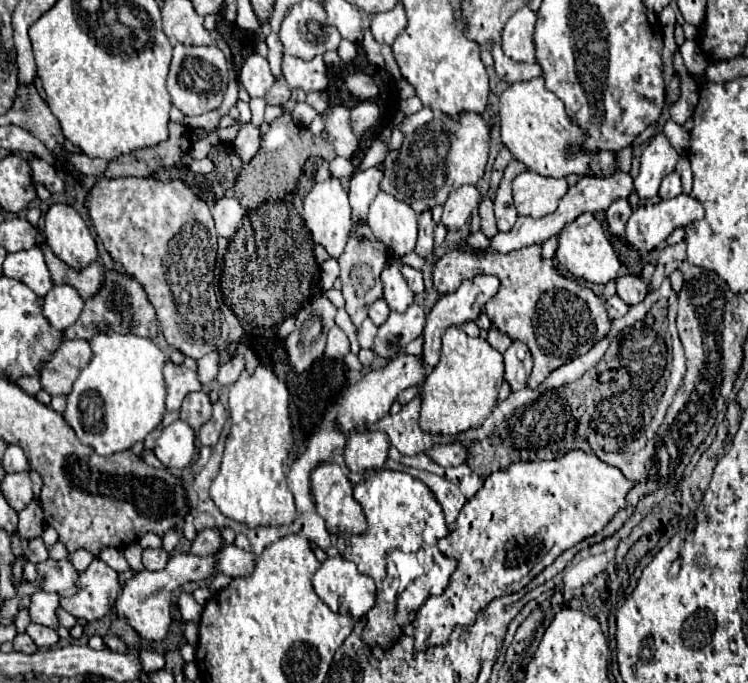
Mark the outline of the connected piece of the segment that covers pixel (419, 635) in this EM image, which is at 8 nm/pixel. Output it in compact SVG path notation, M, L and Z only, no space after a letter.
M569 450L555 460L515 462L505 470L489 474L481 490L461 508L457 528L438 541L439 550L447 557L455 558L459 566L445 592L441 596L429 596L417 610L413 620L415 650L447 644L455 626L471 626L481 608L485 608L493 598L507 594L509 584L519 582L539 564L551 564L567 548L573 548L581 540L601 532L617 510L625 508L625 496L631 488L633 482L627 480L619 468L605 464L595 454L587 454L583 450Z

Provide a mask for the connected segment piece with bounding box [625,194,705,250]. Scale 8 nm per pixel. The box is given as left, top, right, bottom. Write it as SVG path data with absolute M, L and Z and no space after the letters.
M679 194L671 200L661 200L653 206L639 206L633 210L625 238L639 250L653 250L675 230L689 222L701 220L705 214L699 200L689 194Z

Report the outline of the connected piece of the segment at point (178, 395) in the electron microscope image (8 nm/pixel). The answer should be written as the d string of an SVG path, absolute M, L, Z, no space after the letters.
M167 362L163 368L163 378L167 388L167 398L165 398L167 412L177 412L187 394L199 392L203 388L201 382L197 380L197 374L193 370L187 370L183 364L177 366L173 362Z

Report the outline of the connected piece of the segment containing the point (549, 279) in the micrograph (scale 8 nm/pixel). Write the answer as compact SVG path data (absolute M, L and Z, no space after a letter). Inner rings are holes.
M537 244L507 254L495 254L487 250L483 256L451 250L435 264L433 270L435 290L439 294L443 294L443 284L447 290L457 288L457 282L453 282L455 276L453 262L459 264L473 262L471 276L495 274L499 278L499 292L485 304L485 310L495 328L507 332L513 340L521 340L529 346L535 362L533 372L527 380L529 388L537 388L555 368L579 356L579 348L585 346L585 352L589 352L609 332L611 320L607 318L605 300L599 298L591 288L583 288L575 280L561 276L553 260L541 258L541 246ZM539 298L541 298L541 310L539 310ZM535 312L541 312L541 318L537 318Z

